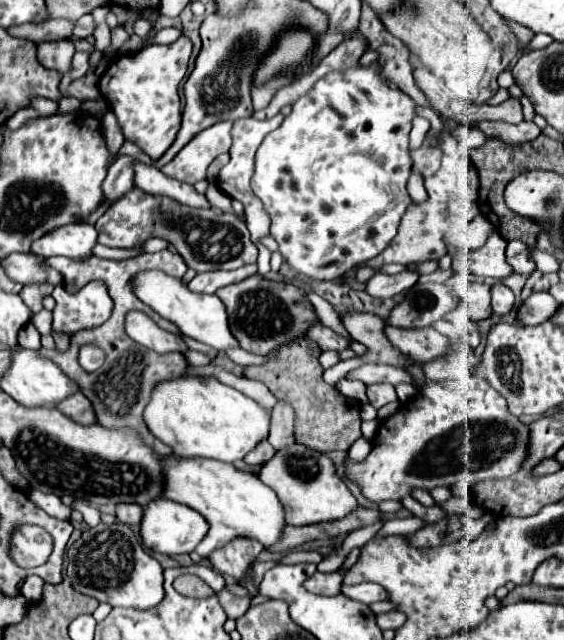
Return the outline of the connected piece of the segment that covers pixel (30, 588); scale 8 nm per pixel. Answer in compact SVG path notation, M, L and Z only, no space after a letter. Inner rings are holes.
M29 575L21 587L21 595L27 597L27 601L37 601L41 597L41 589L43 589L43 579L37 575Z

